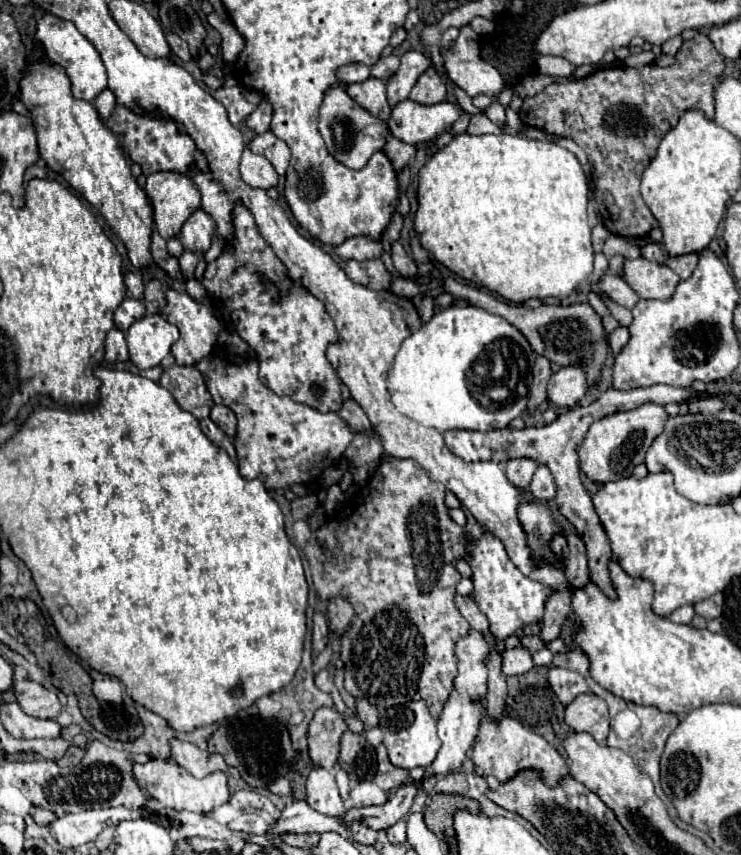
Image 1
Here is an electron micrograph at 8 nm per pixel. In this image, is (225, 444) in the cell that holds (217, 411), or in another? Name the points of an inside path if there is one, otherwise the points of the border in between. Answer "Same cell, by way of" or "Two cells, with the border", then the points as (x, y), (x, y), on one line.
Two cells, with the border (209, 417), (214, 421), (214, 424), (217, 424), (229, 437), (233, 437)

